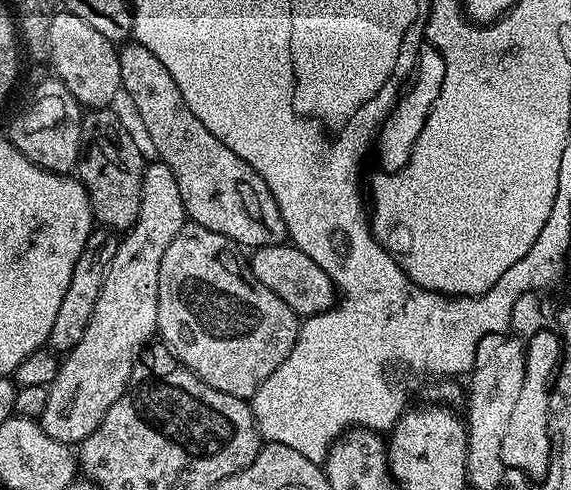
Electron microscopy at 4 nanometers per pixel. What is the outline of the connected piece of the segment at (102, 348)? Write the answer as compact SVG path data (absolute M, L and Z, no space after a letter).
M149 161L144 167L142 208L138 208L138 220L120 238L120 249L116 251L106 272L98 304L94 304L94 316L90 316L90 324L86 332L82 332L82 340L78 340L78 344L63 355L54 380L48 387L46 412L42 412L38 421L48 436L54 436L54 440L69 444L84 442L86 436L90 436L90 432L94 432L94 428L102 424L106 412L114 408L114 400L124 394L124 389L132 378L132 369L157 333L158 268L162 264L162 256L166 248L170 248L170 240L174 240L174 236L178 236L185 225L184 201L182 192L178 192L178 180L174 180L174 172L170 172L164 162Z

